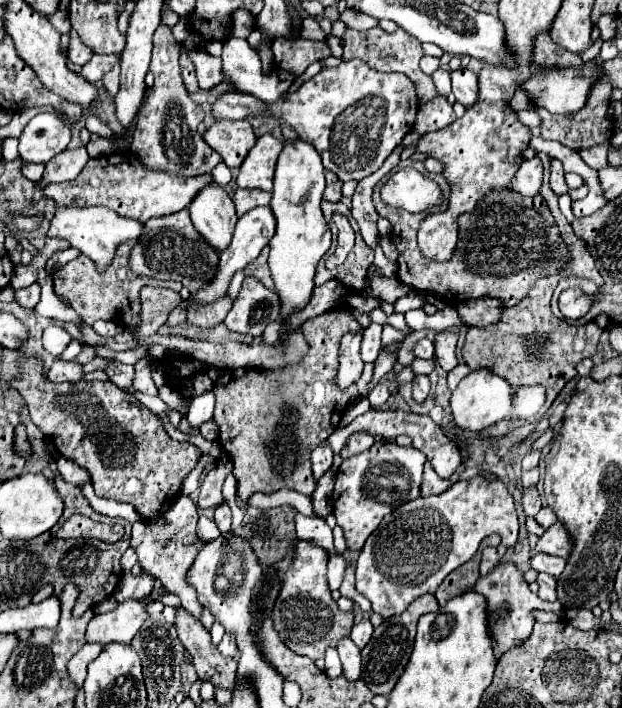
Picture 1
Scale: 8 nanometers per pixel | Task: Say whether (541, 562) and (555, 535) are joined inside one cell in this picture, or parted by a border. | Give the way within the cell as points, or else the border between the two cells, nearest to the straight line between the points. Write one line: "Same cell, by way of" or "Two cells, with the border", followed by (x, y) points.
Two cells, with the border (532, 556), (539, 553), (546, 553), (553, 554), (555, 557), (562, 557), (567, 559)

